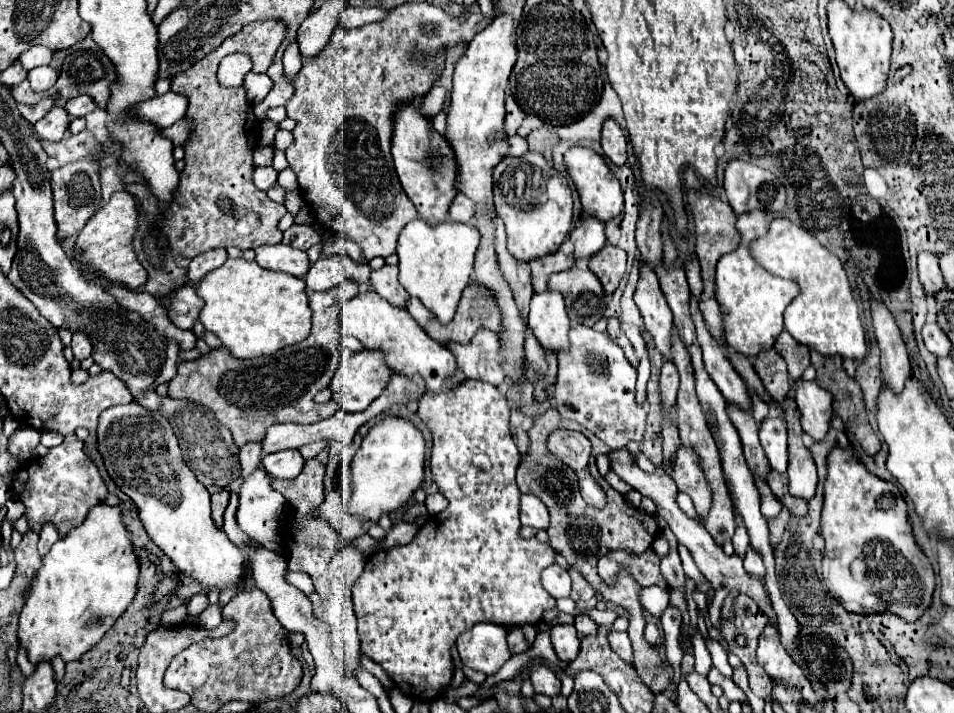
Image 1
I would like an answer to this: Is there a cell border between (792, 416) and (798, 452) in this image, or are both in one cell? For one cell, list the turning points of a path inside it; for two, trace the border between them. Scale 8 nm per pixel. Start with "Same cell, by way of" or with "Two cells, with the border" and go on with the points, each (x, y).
Same cell, by way of (791, 435)

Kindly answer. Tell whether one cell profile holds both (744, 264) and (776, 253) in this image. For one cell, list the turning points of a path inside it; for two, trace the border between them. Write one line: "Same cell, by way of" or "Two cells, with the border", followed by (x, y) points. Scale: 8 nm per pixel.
Two cells, with the border (749, 246), (753, 259), (763, 269), (766, 269), (771, 275), (795, 281), (800, 287), (799, 295), (785, 309), (784, 330)

